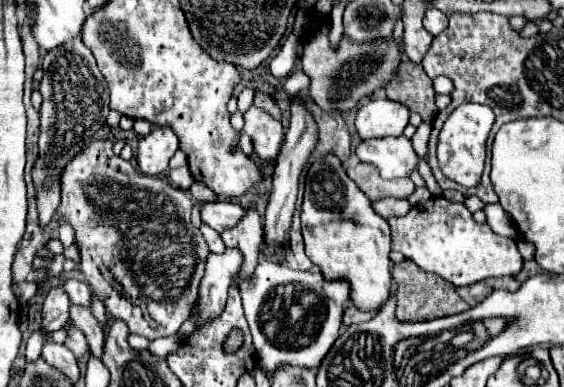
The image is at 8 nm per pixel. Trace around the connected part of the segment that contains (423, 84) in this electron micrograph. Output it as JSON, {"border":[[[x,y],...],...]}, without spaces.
{"border":[[[404,57],[400,65],[400,73],[396,77],[396,83],[384,91],[388,99],[404,103],[410,111],[416,111],[422,115],[424,123],[432,123],[438,109],[434,105],[434,87],[432,79],[424,73],[422,65],[408,63],[408,57]]]}

